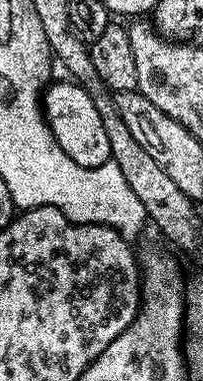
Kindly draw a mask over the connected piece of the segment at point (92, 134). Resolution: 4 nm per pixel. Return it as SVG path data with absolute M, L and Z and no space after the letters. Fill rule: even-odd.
M65 79L59 85L51 84L44 93L44 116L58 146L72 159L72 163L80 163L85 169L101 169L110 161L108 135L100 123L100 111L96 111L96 103L73 80Z

